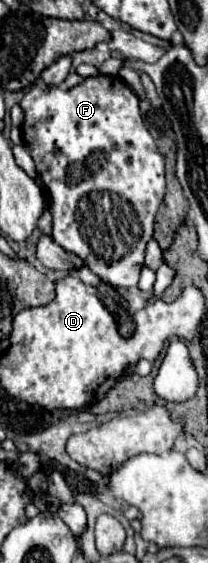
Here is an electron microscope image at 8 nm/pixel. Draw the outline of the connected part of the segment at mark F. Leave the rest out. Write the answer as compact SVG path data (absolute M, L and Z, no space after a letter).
M97 74L97 76L85 78L81 84L77 84L71 90L59 90L59 88L49 88L47 90L47 88L41 88L41 86L33 86L29 92L25 92L25 98L21 100L21 108L25 112L25 122L23 122L23 128L21 128L23 130L23 144L27 146L33 162L35 162L39 180L43 182L43 186L49 192L49 210L51 210L51 216L53 216L53 228L51 228L53 240L63 250L79 256L91 272L95 272L103 282L111 284L113 288L137 286L139 272L143 268L145 246L147 246L147 242L151 240L151 234L153 234L153 218L155 218L155 212L157 212L157 208L163 200L163 194L165 194L165 170L163 170L165 162L163 162L163 156L159 154L159 150L155 146L155 140L151 138L149 130L143 124L143 118L139 114L139 98L119 76Z

